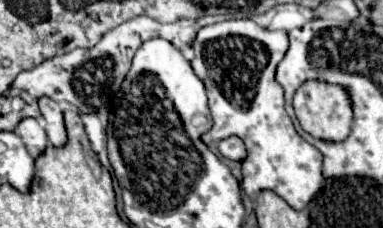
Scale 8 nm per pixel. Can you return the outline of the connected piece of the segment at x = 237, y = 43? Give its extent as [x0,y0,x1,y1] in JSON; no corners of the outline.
[192,19,323,209]

